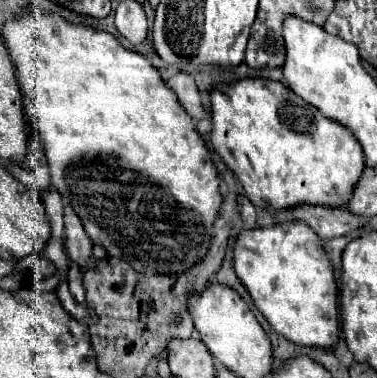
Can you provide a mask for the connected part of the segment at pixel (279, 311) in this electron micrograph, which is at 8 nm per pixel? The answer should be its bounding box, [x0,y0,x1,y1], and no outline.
[233,222,341,348]

